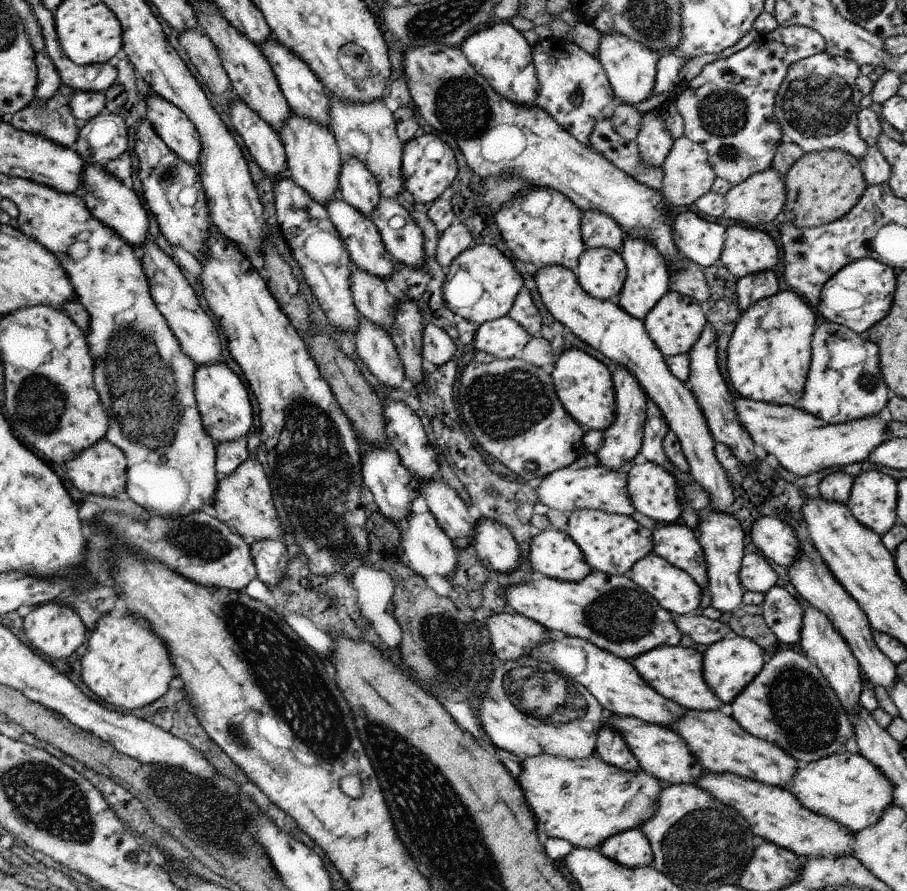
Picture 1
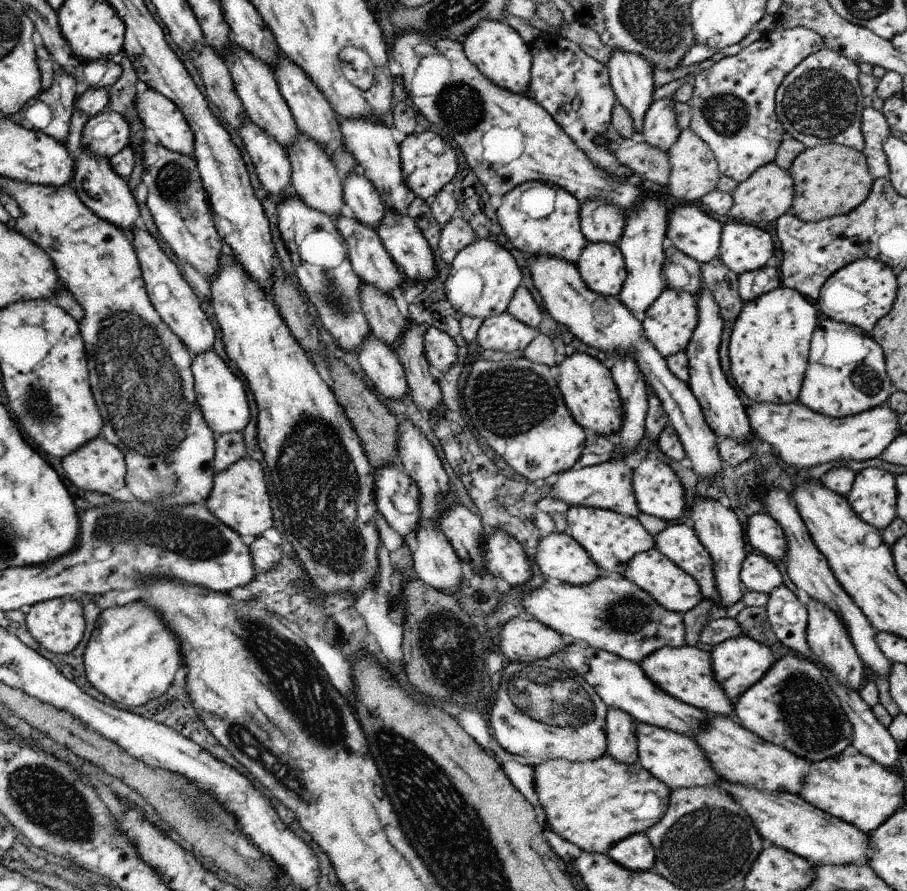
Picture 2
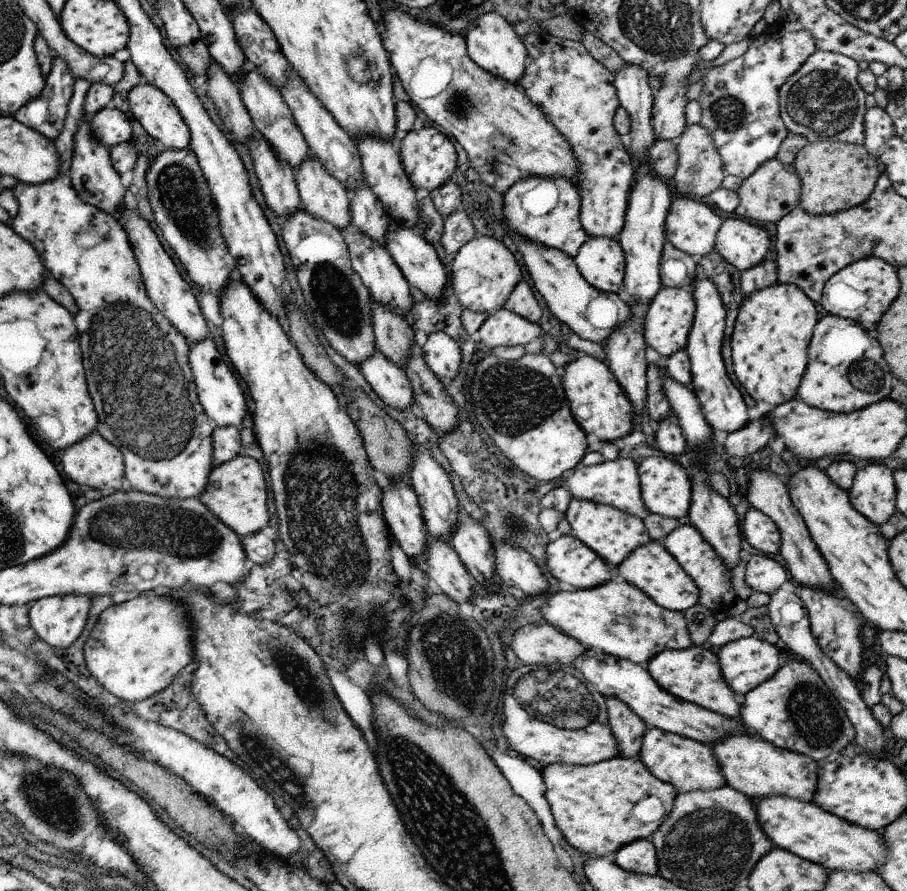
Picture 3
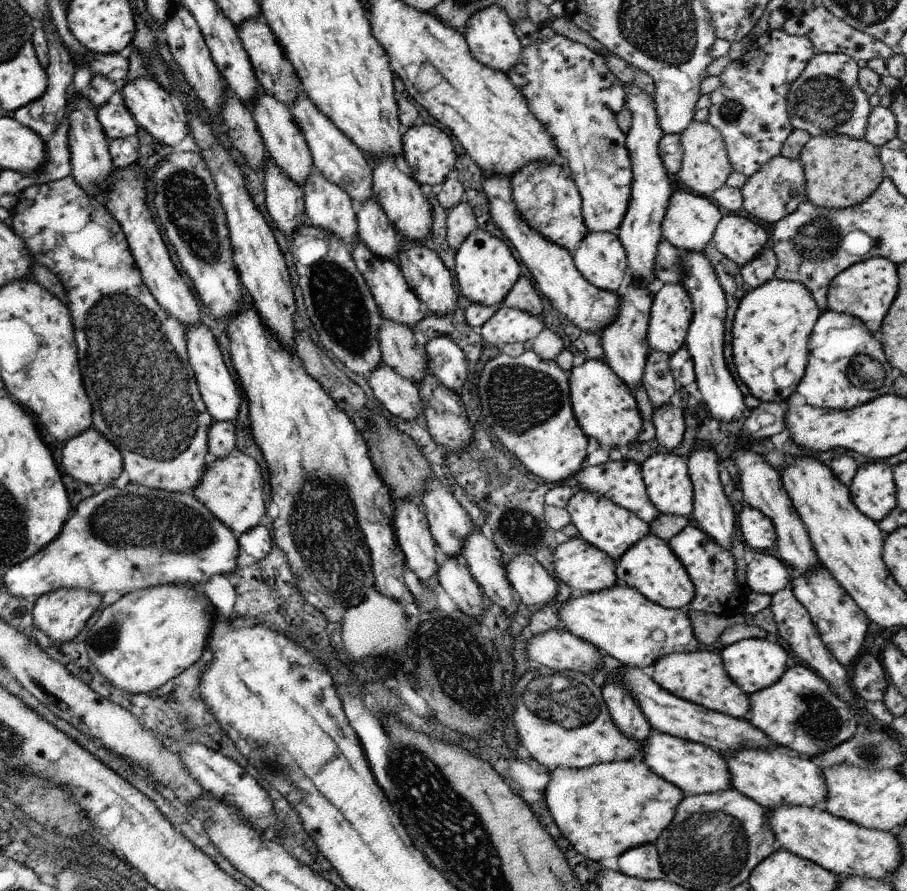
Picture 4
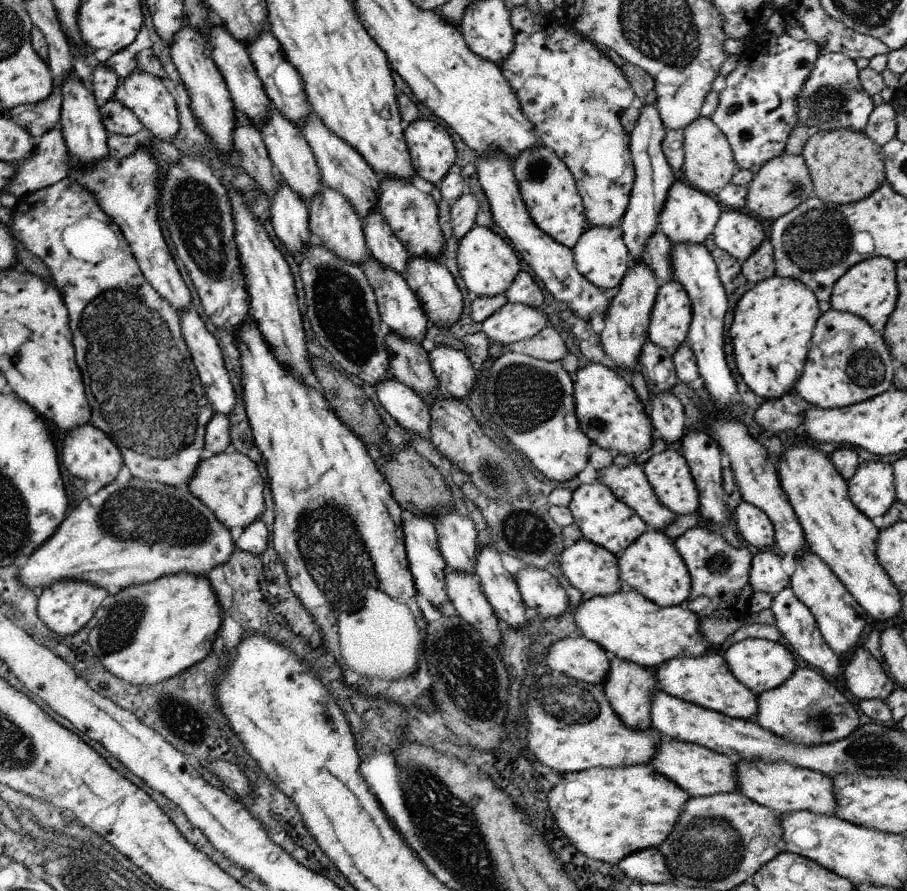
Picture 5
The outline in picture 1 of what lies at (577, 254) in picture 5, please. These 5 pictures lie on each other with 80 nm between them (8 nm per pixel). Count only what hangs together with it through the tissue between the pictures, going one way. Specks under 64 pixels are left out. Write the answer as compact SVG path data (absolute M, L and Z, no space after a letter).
M587 248L573 270L580 286L594 298L616 300L627 277L620 252L609 248Z

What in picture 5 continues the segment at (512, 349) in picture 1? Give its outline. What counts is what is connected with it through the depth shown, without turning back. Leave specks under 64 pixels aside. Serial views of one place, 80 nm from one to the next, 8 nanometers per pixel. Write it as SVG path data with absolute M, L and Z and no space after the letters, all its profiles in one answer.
M507 301L484 320L482 330L490 341L508 345L536 336L548 324L543 308Z

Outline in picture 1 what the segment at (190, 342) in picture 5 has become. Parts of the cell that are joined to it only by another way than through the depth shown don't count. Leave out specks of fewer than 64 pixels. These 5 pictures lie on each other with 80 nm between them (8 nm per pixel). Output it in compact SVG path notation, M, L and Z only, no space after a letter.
M216 361L199 367L200 372L195 372L195 397L200 400L199 412L204 412L204 424L208 424L208 434L216 446L246 437L254 424L254 412L250 406L250 394L242 380L224 362Z

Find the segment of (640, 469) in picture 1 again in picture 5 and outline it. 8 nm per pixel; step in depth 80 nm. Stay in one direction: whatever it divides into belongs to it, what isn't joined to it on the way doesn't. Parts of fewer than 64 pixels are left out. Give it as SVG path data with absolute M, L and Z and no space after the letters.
M666 449L654 454L643 466L653 491L666 508L676 515L698 512L699 488L681 452Z

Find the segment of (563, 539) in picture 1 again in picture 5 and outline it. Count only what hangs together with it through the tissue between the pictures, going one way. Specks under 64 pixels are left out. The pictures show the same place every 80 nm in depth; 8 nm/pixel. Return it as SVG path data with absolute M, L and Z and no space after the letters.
M584 538L563 550L561 569L570 584L583 594L583 598L611 595L621 590L618 555Z

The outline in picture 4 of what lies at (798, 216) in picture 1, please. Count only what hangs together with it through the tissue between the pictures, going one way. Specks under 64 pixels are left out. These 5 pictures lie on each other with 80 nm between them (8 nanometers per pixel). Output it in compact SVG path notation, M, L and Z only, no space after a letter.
M826 133L811 136L804 145L799 159L806 179L807 200L819 207L843 209L862 204L883 181L880 148L866 139Z

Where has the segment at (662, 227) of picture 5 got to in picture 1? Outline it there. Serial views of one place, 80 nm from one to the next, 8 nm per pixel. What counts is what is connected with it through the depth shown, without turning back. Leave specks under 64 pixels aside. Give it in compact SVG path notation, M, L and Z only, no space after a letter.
M693 208L678 214L672 227L672 238L680 256L693 260L702 269L721 258L727 228L705 220Z

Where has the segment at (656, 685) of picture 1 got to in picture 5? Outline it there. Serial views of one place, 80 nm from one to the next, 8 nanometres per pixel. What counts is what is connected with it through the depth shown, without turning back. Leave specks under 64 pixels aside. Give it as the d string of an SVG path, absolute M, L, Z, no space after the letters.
M706 652L701 657L673 658L655 670L658 688L678 699L725 714L733 719L753 720L758 712L758 695L741 683L731 671L727 660Z

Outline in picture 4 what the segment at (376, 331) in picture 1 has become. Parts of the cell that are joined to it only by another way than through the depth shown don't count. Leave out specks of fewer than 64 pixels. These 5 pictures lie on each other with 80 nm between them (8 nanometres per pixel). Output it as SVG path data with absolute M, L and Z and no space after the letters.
M381 362L376 370L367 376L367 382L382 406L402 418L423 424L425 406L416 384L410 379L396 374L392 368Z

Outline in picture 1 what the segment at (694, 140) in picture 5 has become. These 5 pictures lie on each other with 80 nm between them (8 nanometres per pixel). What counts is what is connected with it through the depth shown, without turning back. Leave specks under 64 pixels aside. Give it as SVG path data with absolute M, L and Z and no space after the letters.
M685 134L673 142L663 167L663 185L660 190L673 206L691 206L711 190L717 174L709 162L708 151L703 144L690 140Z

